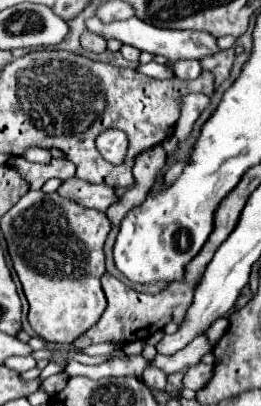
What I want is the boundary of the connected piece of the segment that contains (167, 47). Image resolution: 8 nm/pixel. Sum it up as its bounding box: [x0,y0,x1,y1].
[90,18,220,70]

